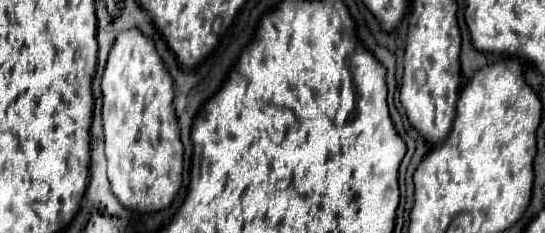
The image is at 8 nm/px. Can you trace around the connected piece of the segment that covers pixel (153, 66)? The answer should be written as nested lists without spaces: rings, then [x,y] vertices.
[[[139,29],[117,35],[103,71],[103,133],[111,189],[123,207],[151,213],[169,207],[181,189],[183,143],[173,107],[173,79],[155,43]]]

